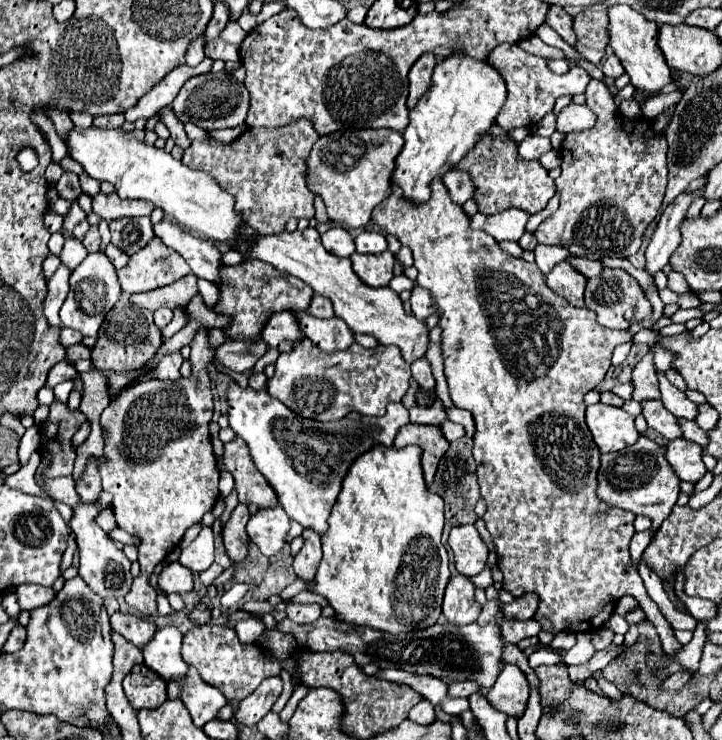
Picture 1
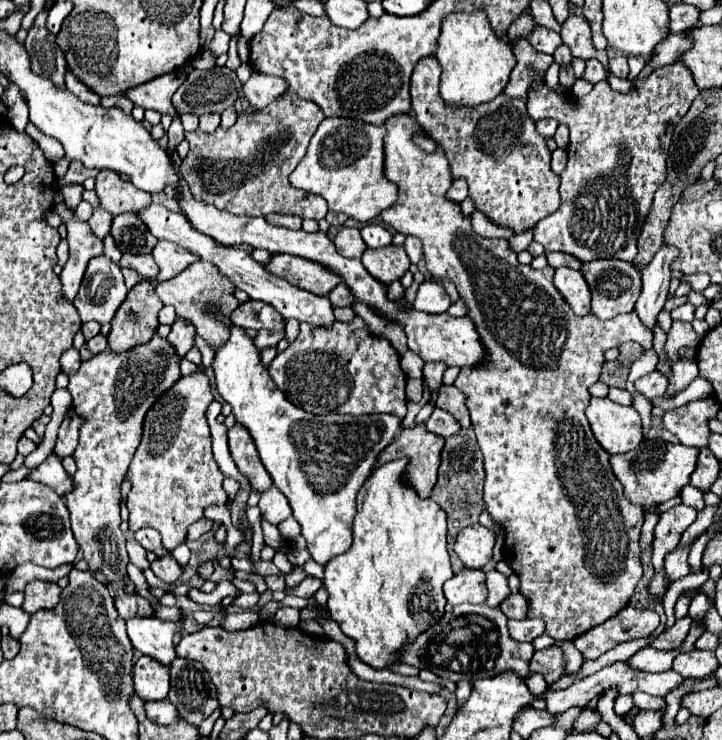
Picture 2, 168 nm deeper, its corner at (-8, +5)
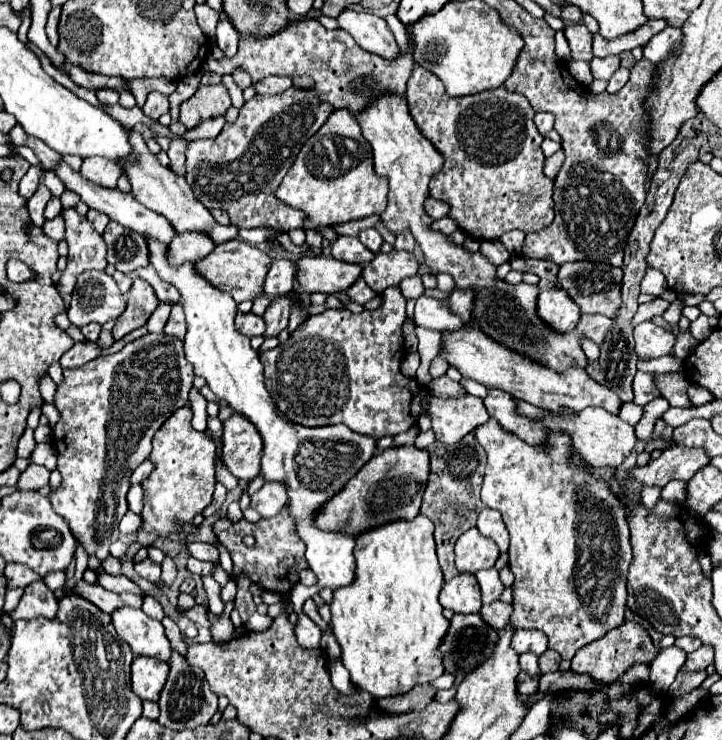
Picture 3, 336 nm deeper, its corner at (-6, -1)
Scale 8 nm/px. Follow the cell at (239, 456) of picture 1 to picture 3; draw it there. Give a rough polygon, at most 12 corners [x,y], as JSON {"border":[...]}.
{"border":[[237,412],[223,422],[223,464],[251,482],[263,440]]}

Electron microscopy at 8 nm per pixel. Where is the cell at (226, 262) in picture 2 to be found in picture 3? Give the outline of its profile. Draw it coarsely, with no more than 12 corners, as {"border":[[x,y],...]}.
{"border":[[63,160],[53,168],[89,208],[143,236],[171,242],[175,230],[119,188],[85,180]]}

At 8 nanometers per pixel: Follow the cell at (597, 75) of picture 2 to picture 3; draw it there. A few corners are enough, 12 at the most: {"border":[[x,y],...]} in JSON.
{"border":[[619,56],[591,60],[593,78],[609,80],[619,68]]}

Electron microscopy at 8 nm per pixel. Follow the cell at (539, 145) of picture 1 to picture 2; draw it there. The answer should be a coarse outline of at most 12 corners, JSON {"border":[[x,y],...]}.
{"border":[[539,120],[537,132],[543,138],[553,138],[557,120]]}

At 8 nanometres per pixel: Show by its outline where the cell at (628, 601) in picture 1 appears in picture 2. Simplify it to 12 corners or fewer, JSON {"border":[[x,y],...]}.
{"border":[[687,504],[661,514],[653,542],[655,572],[675,550],[697,510]]}

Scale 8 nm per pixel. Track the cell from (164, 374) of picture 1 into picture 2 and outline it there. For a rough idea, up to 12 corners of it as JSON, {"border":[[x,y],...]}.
{"border":[[179,318],[167,336],[179,358],[193,348],[195,328]]}

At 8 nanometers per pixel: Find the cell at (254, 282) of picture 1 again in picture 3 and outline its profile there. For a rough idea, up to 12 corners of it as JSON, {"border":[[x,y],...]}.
{"border":[[329,254],[297,260],[301,292],[347,290],[361,264]]}

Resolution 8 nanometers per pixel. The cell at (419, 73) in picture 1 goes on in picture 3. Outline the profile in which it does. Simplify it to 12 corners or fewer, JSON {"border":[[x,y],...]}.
{"border":[[415,64],[405,98],[445,158],[429,194],[477,240],[551,224],[523,94],[451,98]]}

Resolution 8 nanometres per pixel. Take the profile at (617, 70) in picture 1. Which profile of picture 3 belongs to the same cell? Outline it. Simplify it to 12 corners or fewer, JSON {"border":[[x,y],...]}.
{"border":[[627,68],[611,76],[607,92],[619,92],[629,80]]}

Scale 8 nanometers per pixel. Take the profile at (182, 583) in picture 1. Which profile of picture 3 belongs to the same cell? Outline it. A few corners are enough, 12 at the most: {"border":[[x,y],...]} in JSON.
{"border":[[149,558],[135,564],[135,572],[149,582],[161,578],[161,566]]}

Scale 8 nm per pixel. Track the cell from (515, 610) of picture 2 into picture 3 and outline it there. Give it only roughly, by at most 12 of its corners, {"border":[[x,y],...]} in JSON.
{"border":[[487,604],[479,610],[485,624],[501,632],[511,618],[511,604]]}

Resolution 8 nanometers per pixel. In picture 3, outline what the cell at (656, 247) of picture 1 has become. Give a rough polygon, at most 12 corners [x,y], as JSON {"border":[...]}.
{"border":[[651,320],[635,326],[635,352],[651,360],[673,352],[675,334]]}

